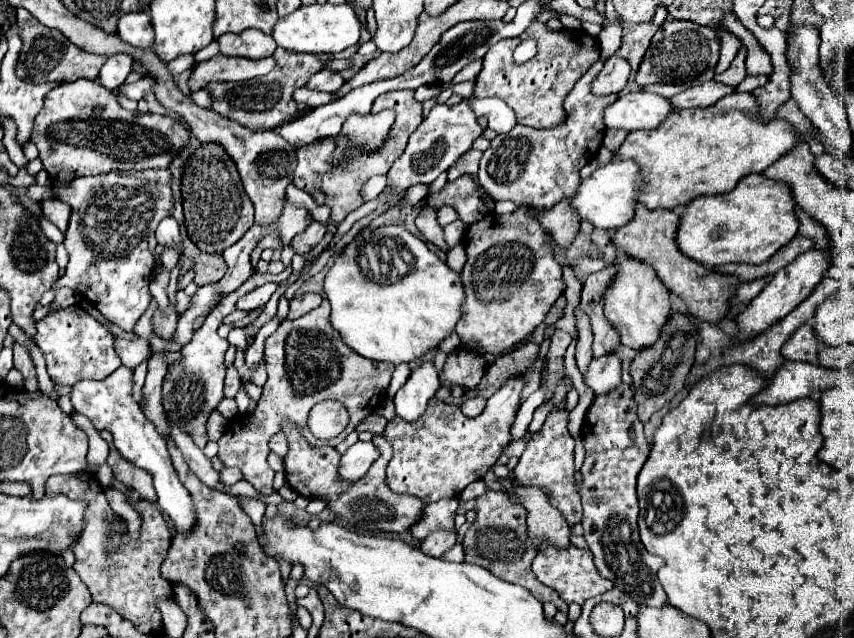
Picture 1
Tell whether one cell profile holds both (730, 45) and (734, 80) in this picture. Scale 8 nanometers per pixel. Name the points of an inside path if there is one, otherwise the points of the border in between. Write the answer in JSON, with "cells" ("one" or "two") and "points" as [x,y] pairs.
{"cells":"two","points":[[716,74],[721,74],[727,71],[727,69],[729,69],[731,63],[735,60],[735,57],[739,54],[739,51],[743,47]]}

